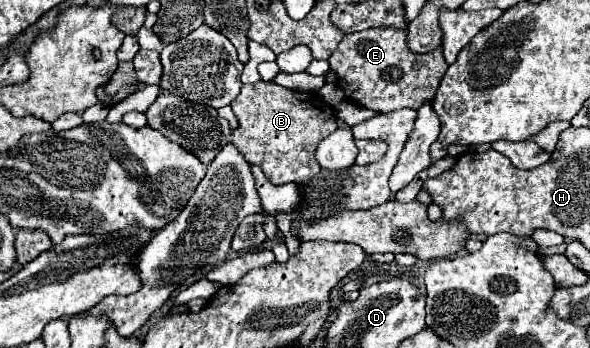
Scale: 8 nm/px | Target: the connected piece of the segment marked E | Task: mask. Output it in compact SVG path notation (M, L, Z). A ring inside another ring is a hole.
M369 28L343 36L335 54L331 54L329 64L331 70L337 72L339 86L343 86L345 98L349 102L385 114L399 108L417 110L425 100L435 96L447 70L443 52L437 48L427 54L415 54L407 48L405 36L405 30L395 28Z

